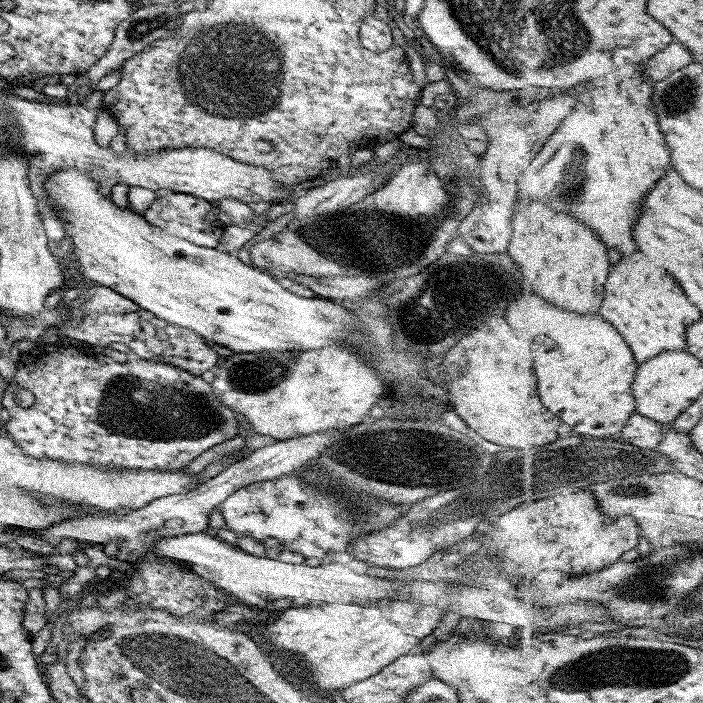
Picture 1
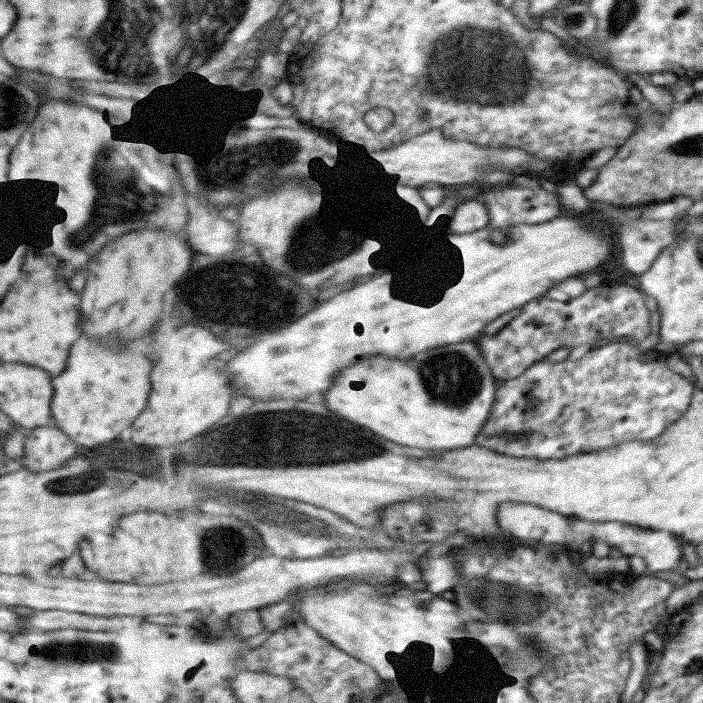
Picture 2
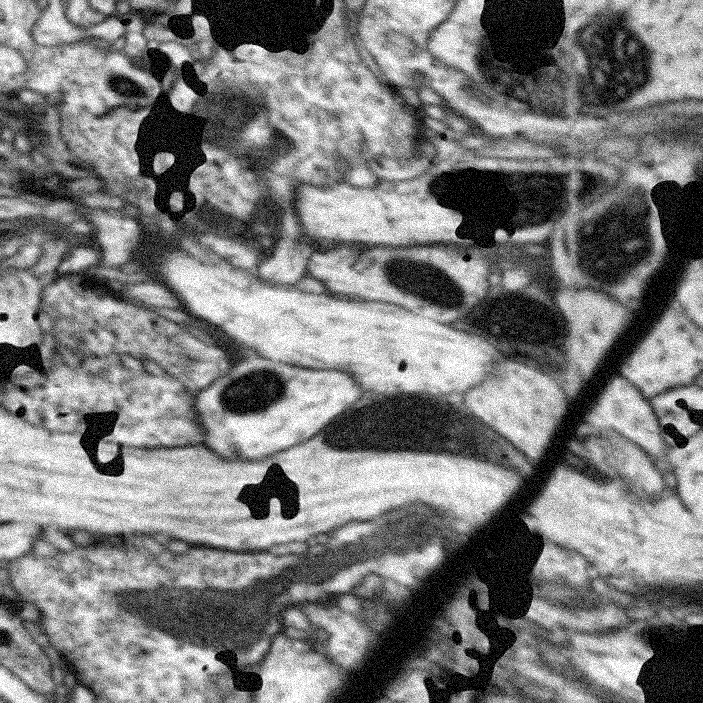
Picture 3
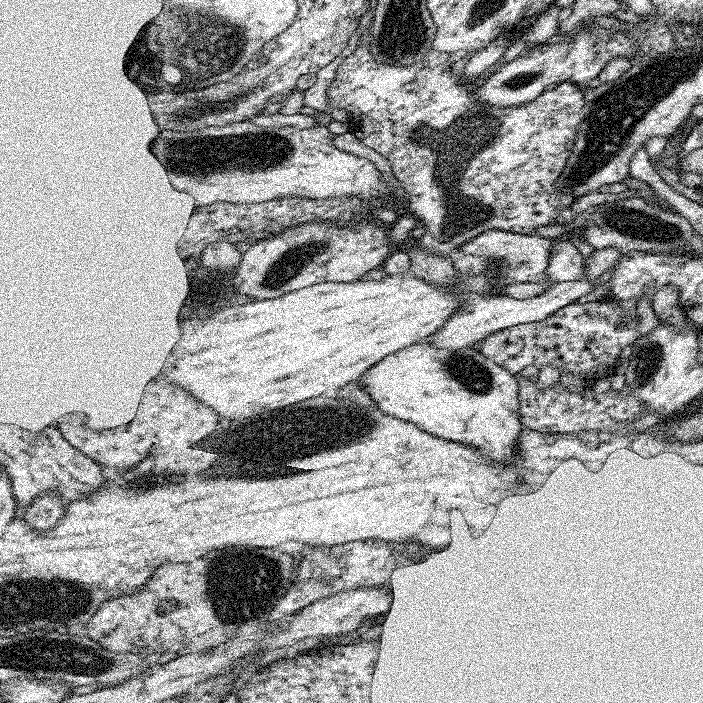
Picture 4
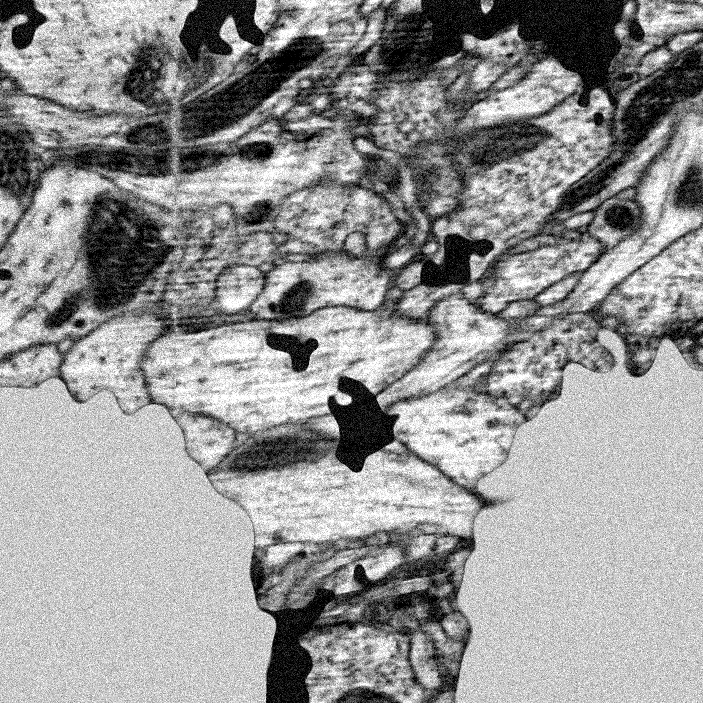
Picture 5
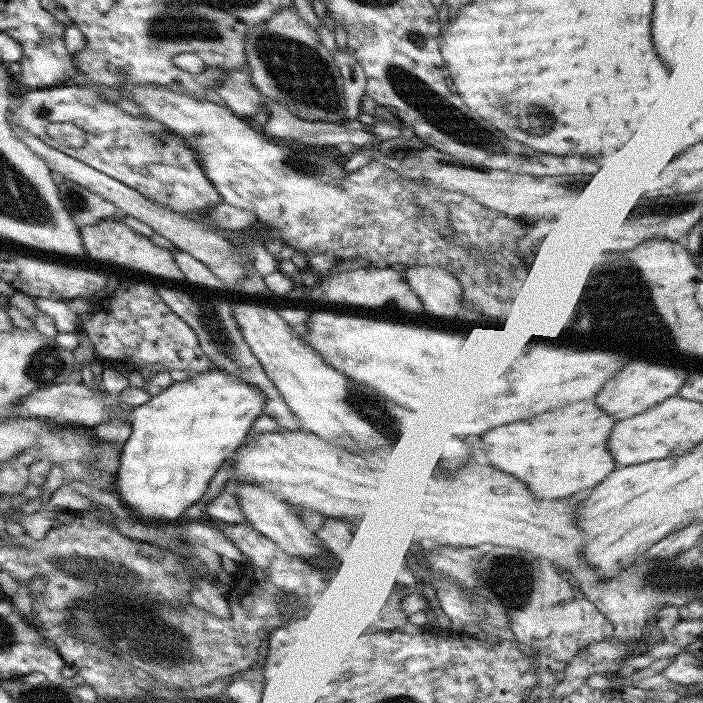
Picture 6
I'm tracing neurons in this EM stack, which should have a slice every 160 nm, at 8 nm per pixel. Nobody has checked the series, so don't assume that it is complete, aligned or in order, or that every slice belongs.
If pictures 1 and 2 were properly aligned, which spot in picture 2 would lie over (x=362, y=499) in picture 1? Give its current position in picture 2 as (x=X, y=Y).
(x=330, y=486)

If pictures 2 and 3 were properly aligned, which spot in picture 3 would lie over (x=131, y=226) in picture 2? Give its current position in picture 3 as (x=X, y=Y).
(x=606, y=257)

